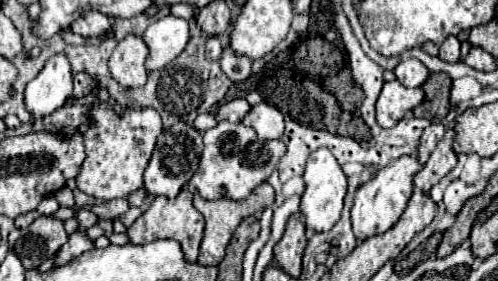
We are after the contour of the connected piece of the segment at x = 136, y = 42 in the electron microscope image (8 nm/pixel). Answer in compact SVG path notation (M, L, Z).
M128 36L118 42L110 56L110 74L124 88L140 88L146 84L148 72L144 68L148 48L140 36Z

